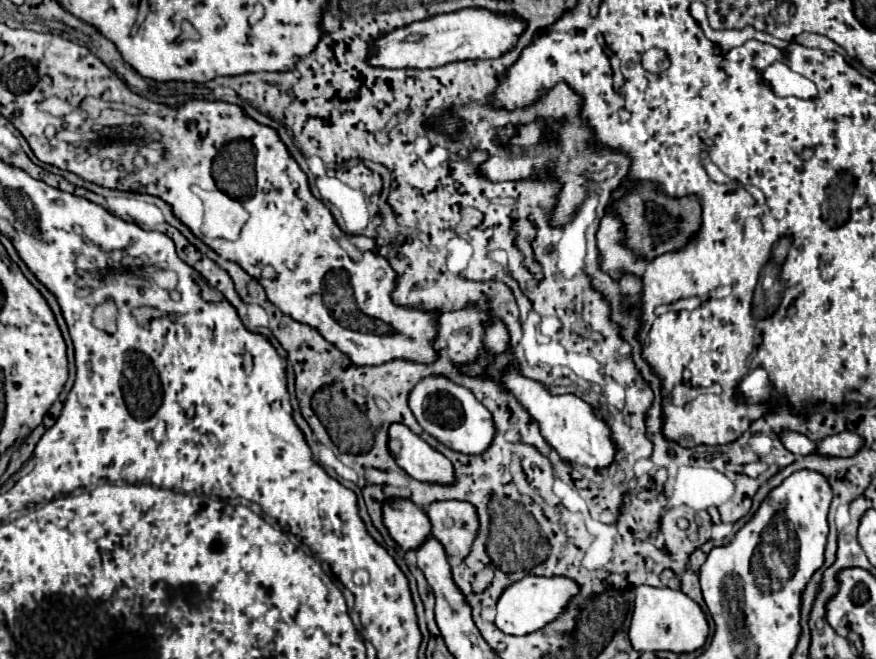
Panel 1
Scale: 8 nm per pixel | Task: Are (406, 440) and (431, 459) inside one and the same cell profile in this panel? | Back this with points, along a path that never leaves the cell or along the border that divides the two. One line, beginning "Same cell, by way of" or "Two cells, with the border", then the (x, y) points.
Same cell, by way of (418, 449)

